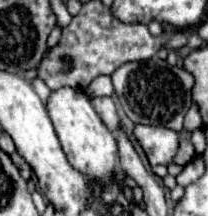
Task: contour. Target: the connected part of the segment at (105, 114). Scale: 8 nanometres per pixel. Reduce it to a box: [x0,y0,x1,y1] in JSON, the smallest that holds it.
[91,98,119,132]

